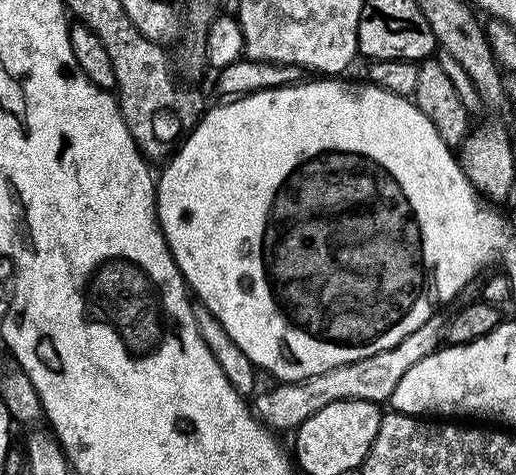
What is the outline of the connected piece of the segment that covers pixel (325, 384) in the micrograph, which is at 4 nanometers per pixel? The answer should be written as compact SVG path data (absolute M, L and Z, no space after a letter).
M434 314L415 332L409 333L395 348L385 349L375 356L364 357L363 360L319 373L305 381L278 383L265 392L260 391L253 400L254 413L269 429L282 432L281 430L297 429L311 414L339 400L363 399L378 404L384 403L388 401L391 392L395 390L395 384L408 368L423 360L424 356L437 352L443 336L444 323L444 317Z

